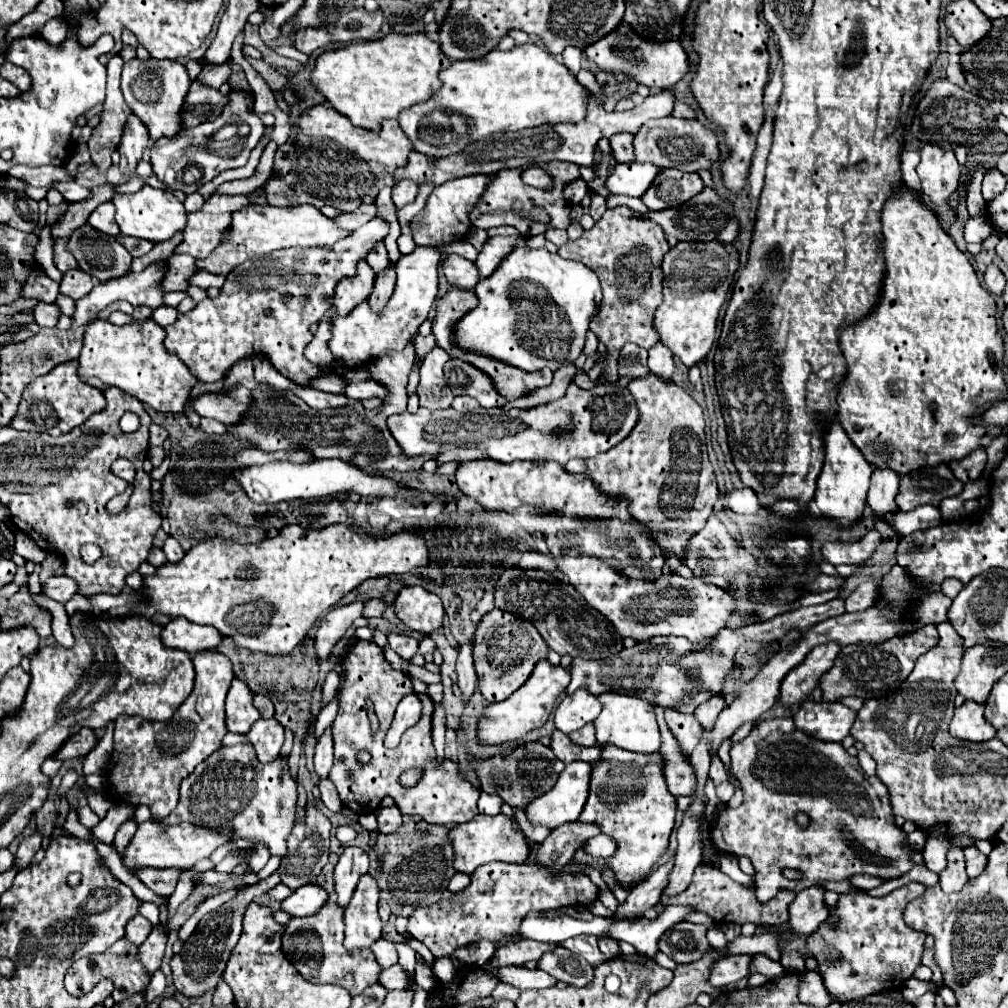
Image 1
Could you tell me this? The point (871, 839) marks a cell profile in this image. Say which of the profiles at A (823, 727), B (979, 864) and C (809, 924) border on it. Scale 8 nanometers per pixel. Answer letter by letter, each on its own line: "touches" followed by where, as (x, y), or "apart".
A: touches (810, 735)
B: apart
C: touches (807, 887)

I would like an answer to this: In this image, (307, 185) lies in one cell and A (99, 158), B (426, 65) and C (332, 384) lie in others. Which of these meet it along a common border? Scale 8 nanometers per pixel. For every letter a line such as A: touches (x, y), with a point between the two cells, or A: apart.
A: apart
B: touches (354, 124)
C: apart

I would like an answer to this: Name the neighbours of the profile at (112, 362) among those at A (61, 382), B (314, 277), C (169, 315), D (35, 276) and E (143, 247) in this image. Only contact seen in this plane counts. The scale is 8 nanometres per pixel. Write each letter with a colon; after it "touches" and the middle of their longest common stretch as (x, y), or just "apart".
A: touches (77, 373)
B: touches (178, 357)
C: touches (157, 323)
D: apart
E: apart

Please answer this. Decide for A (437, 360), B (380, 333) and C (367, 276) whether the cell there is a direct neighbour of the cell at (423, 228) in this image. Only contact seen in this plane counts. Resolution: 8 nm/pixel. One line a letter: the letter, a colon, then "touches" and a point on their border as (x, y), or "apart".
A: apart
B: touches (426, 245)
C: apart

